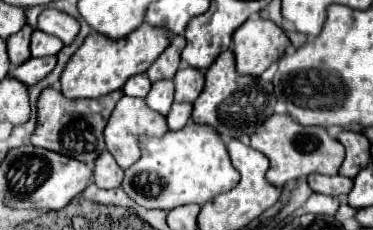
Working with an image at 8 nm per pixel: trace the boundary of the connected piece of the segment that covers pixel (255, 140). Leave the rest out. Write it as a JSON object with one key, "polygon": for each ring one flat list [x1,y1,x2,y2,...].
{"polygon":[[272,114,258,130,250,136,250,146,262,152,270,160,270,170,266,172,266,180,278,188,282,188,288,180,306,178,312,172,320,172,326,176,336,176,340,164,344,162,344,146,332,138,322,126,302,126,294,122,288,114]]}

